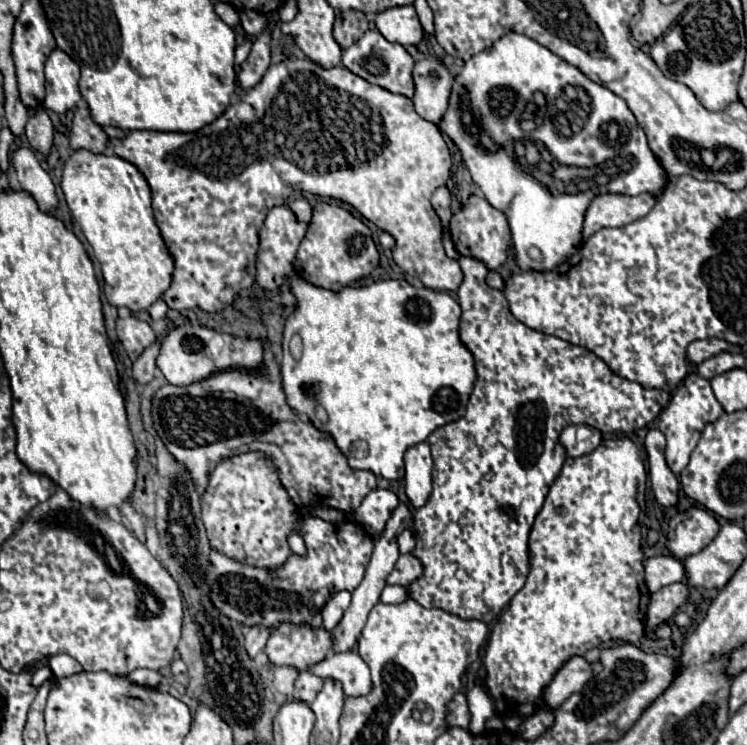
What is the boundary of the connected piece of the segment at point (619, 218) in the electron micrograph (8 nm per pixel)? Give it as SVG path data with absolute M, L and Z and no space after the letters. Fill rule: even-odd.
M642 193L636 197L630 195L598 195L586 211L584 237L590 237L600 227L622 227L634 223L650 213L656 205L658 195Z

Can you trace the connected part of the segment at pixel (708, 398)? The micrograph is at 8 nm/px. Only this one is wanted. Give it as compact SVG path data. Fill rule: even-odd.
M690 373L682 381L682 385L672 393L670 403L664 407L658 419L658 427L666 435L666 463L672 473L680 475L680 471L690 461L690 453L694 451L704 425L716 419L718 419L718 403L716 397L710 393L710 381L700 377L698 373Z

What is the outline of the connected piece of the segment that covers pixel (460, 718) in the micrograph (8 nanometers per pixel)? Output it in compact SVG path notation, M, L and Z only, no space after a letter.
M456 693L452 697L452 701L448 703L448 709L446 709L446 723L448 727L462 727L462 729L468 729L470 727L470 709L468 709L468 703L466 703L466 695L464 693Z

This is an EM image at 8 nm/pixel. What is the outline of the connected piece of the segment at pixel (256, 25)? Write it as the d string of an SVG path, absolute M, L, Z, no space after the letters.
M240 11L240 25L244 27L244 31L248 35L258 35L262 33L264 25L266 25L266 17L258 11Z

